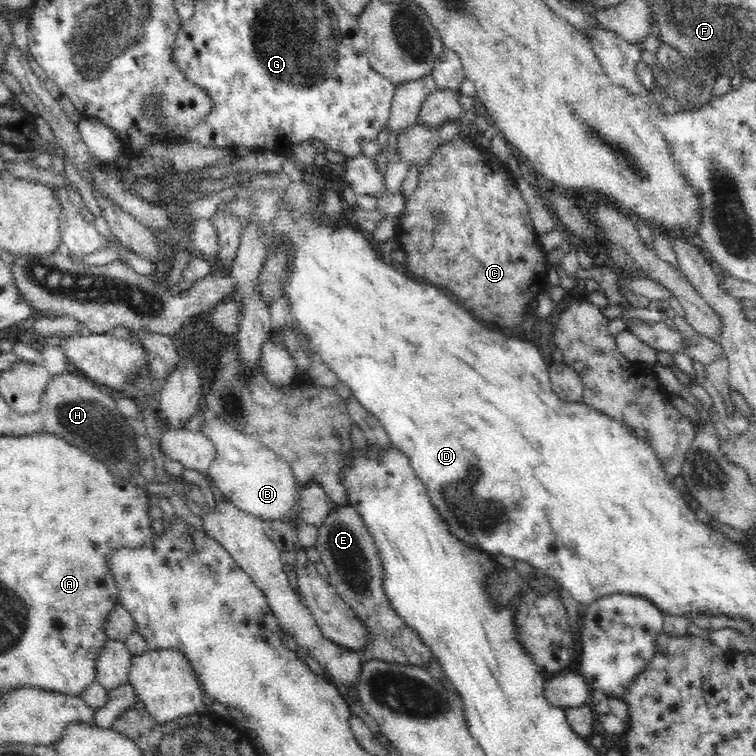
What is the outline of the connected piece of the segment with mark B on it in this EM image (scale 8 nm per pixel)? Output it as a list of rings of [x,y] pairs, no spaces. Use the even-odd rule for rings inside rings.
[[[218,416],[200,424],[200,432],[206,435],[214,447],[216,458],[209,466],[209,476],[217,493],[230,499],[238,509],[256,519],[267,522],[286,522],[286,525],[298,530],[304,524],[301,518],[301,487],[287,462],[265,449],[255,438],[247,436]]]

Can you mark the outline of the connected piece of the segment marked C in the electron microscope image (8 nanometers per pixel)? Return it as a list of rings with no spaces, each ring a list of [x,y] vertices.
[[[460,133],[456,134],[450,142],[440,144],[431,158],[419,168],[418,185],[414,192],[408,196],[404,202],[404,210],[402,214],[397,214],[398,226],[396,226],[395,237],[398,240],[399,249],[406,253],[407,259],[404,263],[406,269],[418,278],[426,279],[426,282],[440,286],[450,296],[454,296],[466,311],[472,312],[476,318],[482,318],[486,323],[495,324],[498,328],[519,327],[523,321],[523,314],[529,309],[530,304],[536,299],[536,296],[544,291],[547,286],[547,276],[550,269],[547,264],[546,253],[538,243],[539,234],[535,232],[532,219],[529,215],[529,208],[523,196],[514,186],[514,182],[510,178],[508,168],[502,164],[491,152],[482,146],[472,143],[471,140],[464,140],[460,137]]]

